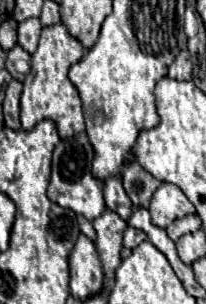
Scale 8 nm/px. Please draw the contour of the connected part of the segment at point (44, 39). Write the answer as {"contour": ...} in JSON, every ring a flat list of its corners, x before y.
{"contour":[[63,24,43,28,41,38,39,38,39,48,31,56,31,72,27,74,27,78,23,82,23,94,21,94,23,130,31,130,35,124,39,124,43,120,53,120,59,130,59,136,63,140,85,130,79,94,77,94,75,86,71,84,71,80,67,78,71,64,77,64,83,58,83,54,85,54,83,46,75,38,69,36,69,32,65,30]]}

